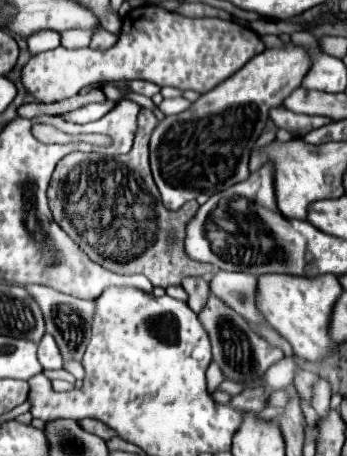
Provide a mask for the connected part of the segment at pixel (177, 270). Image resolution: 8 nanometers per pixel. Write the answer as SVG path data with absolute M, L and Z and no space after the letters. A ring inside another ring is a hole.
M141 109L137 118L137 133L133 142L133 149L127 155L121 157L103 157L95 153L69 153L65 155L53 173L53 179L47 189L49 197L49 209L53 213L55 223L97 263L101 263L105 269L121 273L121 275L135 275L141 273L145 275L153 285L159 287L169 287L169 285L179 285L183 277L203 277L213 271L211 263L201 263L193 261L185 255L185 227L189 219L199 209L197 201L185 203L179 211L169 211L163 207L159 199L159 191L151 179L151 169L149 169L149 135L153 133L153 127L157 127L157 117L149 109ZM169 231L177 233L177 243L171 247L165 241L165 235Z

